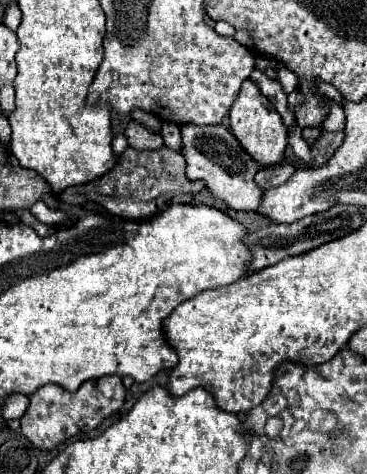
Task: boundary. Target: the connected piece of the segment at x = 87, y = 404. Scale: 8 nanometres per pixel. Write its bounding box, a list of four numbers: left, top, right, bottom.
[21,375,125,449]

